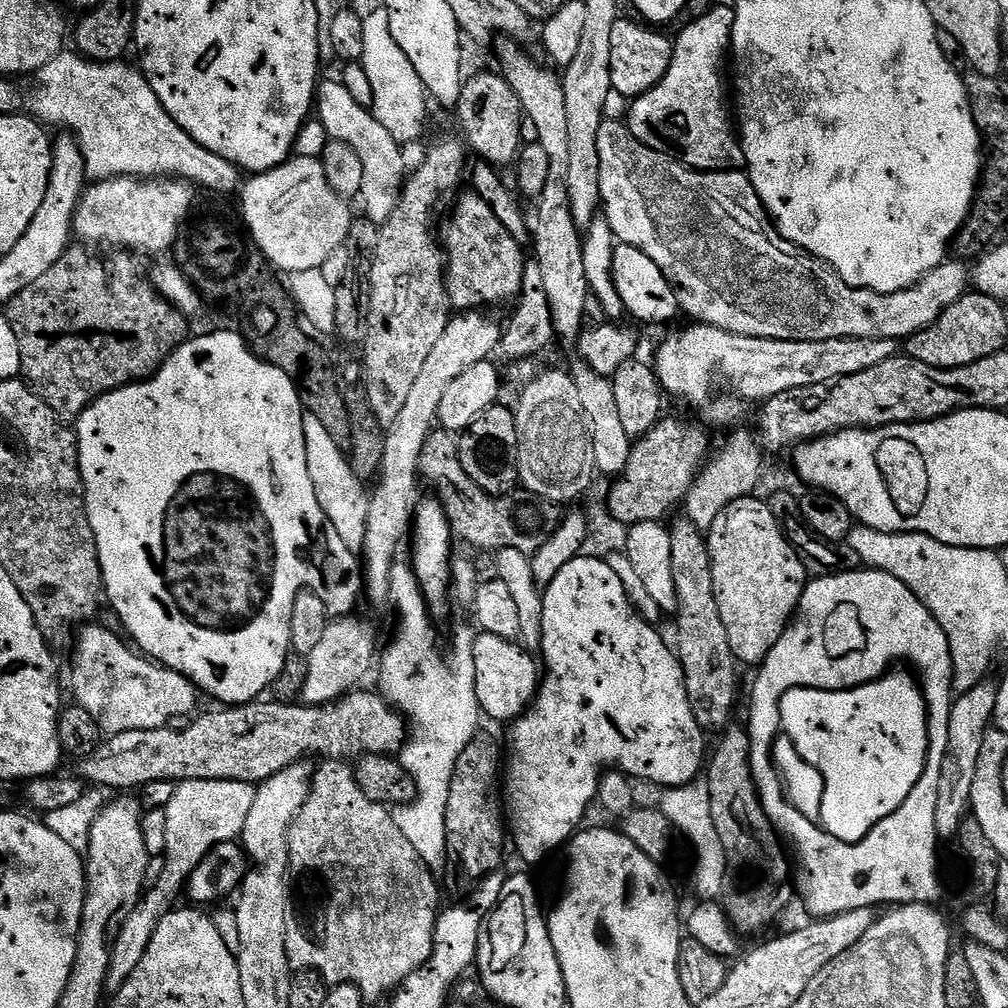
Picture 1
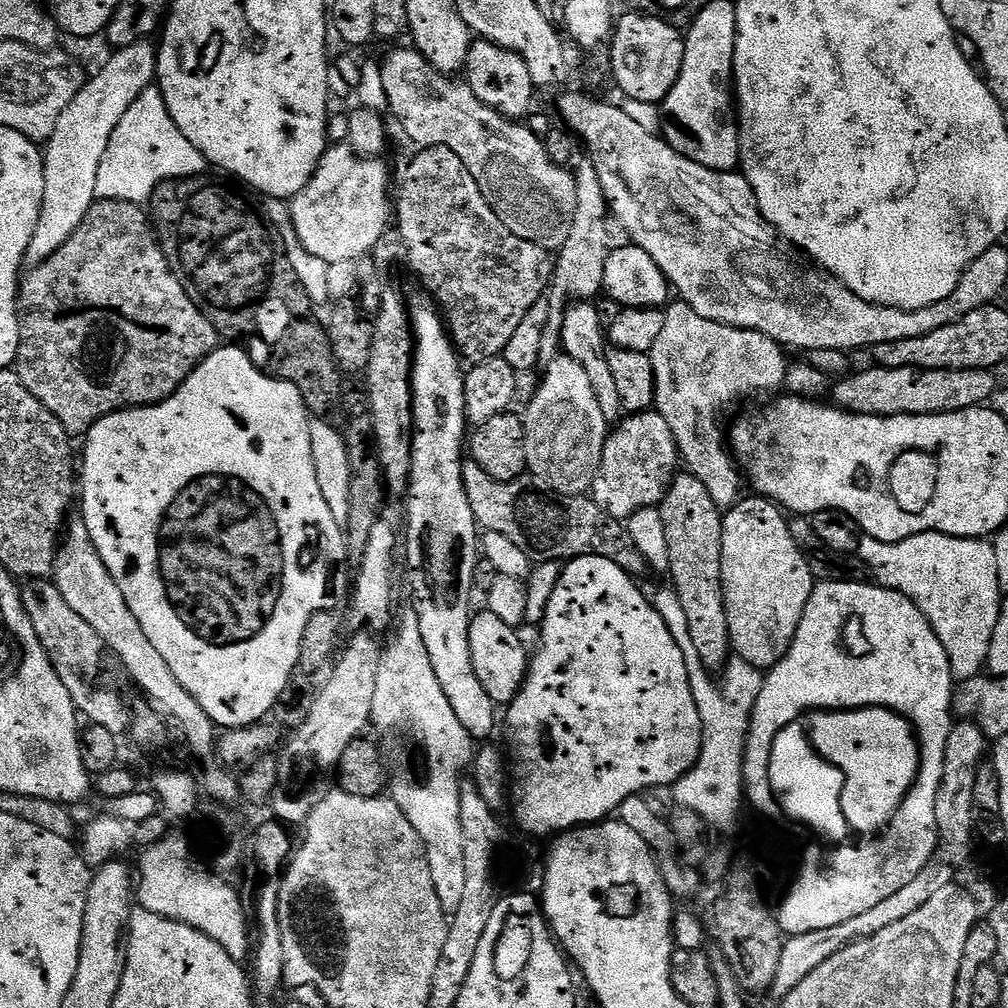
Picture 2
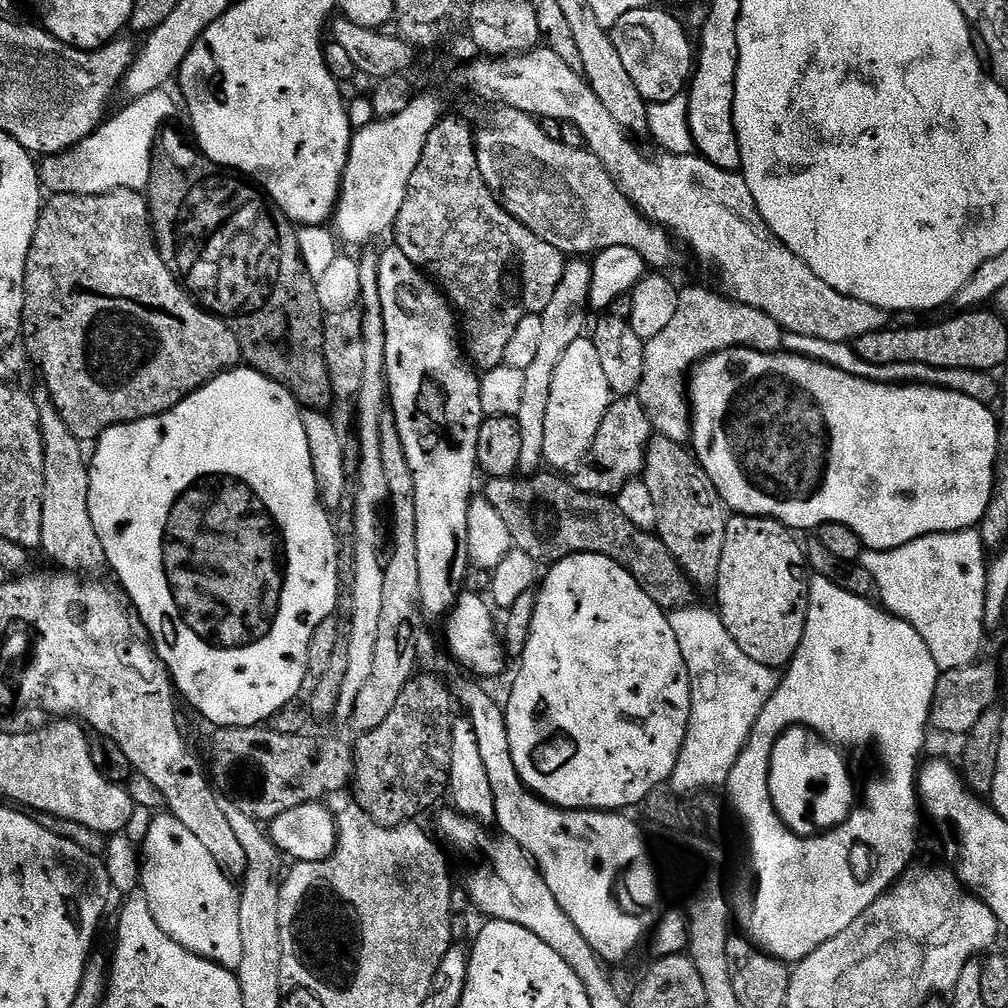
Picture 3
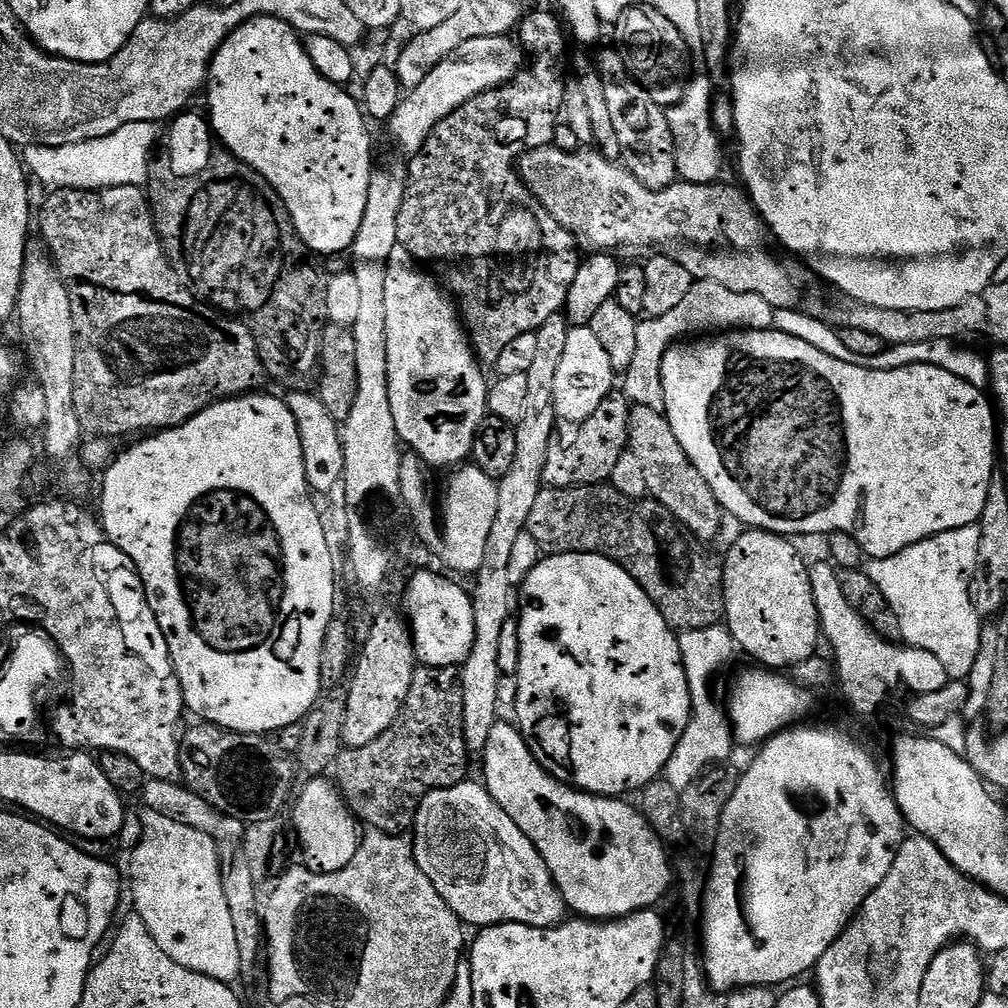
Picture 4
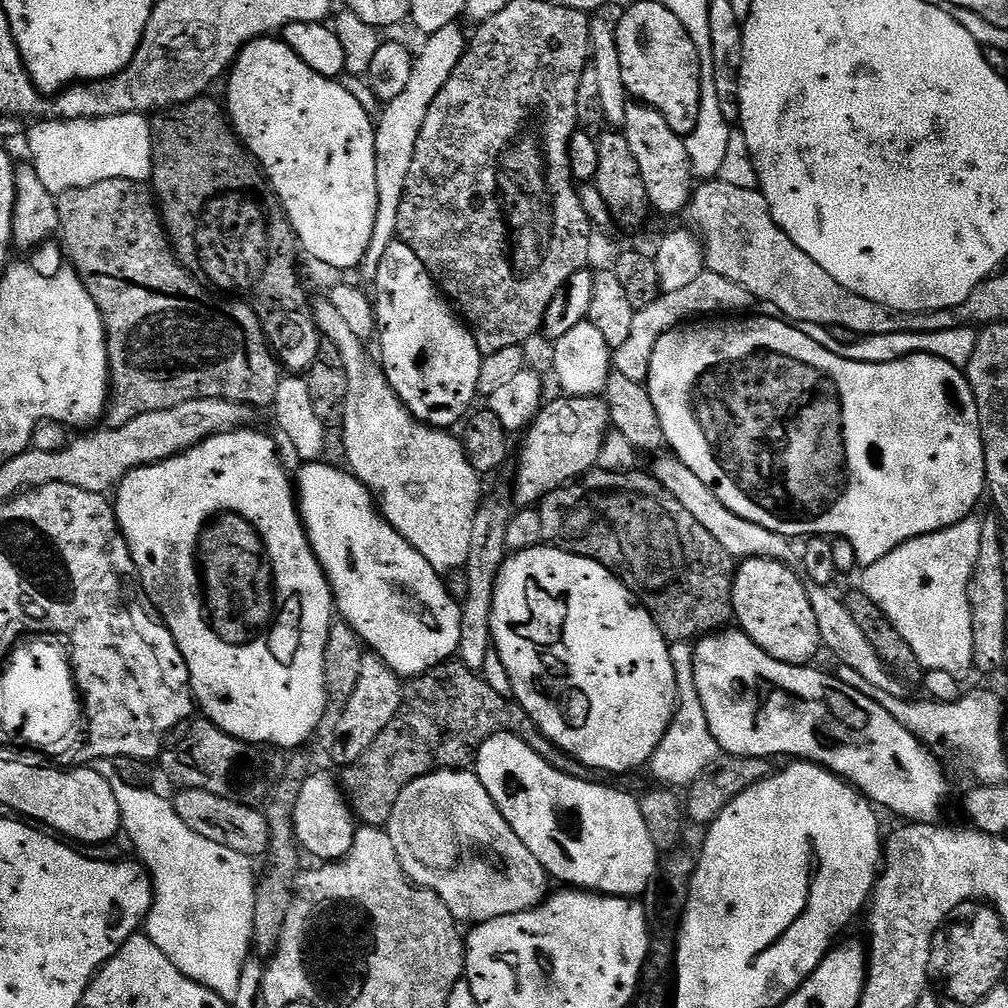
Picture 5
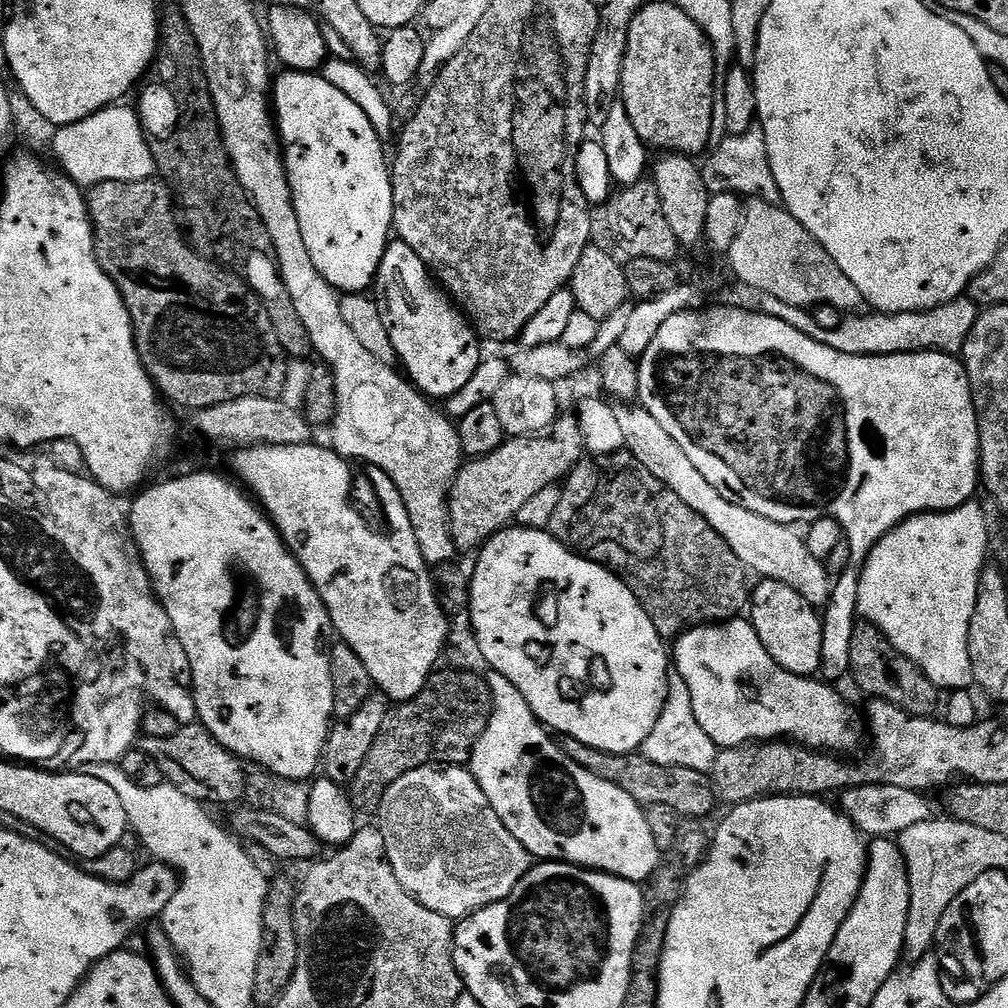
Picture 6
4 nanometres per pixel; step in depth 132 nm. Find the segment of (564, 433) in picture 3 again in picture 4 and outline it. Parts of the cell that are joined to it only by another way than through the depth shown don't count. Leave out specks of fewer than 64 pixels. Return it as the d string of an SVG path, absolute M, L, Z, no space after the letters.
M590 326L569 329L566 338L565 353L558 366L554 384L554 406L559 421L584 423L586 418L598 410L598 406L613 391L616 373L610 366L610 358L603 349L602 342L595 337Z

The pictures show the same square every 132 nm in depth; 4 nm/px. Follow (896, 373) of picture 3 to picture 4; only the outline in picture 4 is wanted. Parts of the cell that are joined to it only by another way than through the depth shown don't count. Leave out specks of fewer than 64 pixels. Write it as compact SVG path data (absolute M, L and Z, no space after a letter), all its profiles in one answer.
M790 308L776 309L773 327L779 332L784 332L786 334L790 334L792 337L800 338L804 342L809 342L810 345L817 347L818 350L822 350L823 353L830 354L832 357L836 357L842 362L850 362L851 365L861 365L863 368L874 370L892 370L900 369L902 366L914 364L930 364L938 366L940 369L949 371L950 374L954 374L955 377L962 378L963 381L968 381L972 386L981 390L987 389L991 381L991 372L988 368L988 360L985 357L982 358L978 353L972 350L960 348L964 346L957 346L953 341L946 339L935 340L931 344L906 343L891 345L878 355L871 355L870 358L861 358L856 354L851 354L850 350L846 350L839 338L839 333L832 328L831 325L825 324L823 320L814 319L813 316L802 310Z

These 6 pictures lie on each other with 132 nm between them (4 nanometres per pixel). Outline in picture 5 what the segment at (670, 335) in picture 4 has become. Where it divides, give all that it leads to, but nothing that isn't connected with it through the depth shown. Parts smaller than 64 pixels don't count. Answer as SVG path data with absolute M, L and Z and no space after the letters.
M705 270L696 281L690 282L683 289L663 292L650 306L637 311L626 342L622 342L622 346L614 350L614 371L630 378L630 382L644 384L650 374L650 358L654 354L654 346L658 346L658 338L662 338L662 334L681 327L693 318L716 318L721 314L747 313L747 308L751 309L755 300L755 296L745 287L723 278L720 274L714 274L713 271Z

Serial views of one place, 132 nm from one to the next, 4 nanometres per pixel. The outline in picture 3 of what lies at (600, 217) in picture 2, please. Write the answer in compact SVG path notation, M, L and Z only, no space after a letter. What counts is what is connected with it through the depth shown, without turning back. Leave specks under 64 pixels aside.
M569 259L562 270L562 282L558 282L558 290L554 290L554 295L546 305L546 310L540 313L542 338L540 339L538 355L534 358L534 363L531 366L526 366L524 371L526 391L522 393L522 406L515 416L519 428L522 430L521 473L539 473L544 464L546 410L550 401L550 386L554 383L554 370L557 369L558 362L562 361L562 356L566 350L583 337L589 327L588 315L590 315L590 309L588 303L590 302L591 277L592 266L587 259Z

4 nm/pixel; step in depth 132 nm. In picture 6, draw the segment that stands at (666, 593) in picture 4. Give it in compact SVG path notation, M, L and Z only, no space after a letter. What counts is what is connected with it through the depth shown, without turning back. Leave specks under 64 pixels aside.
M621 450L619 452L611 452L608 456L585 459L568 473L562 487L564 487L564 492L561 491L559 493L558 510L554 510L554 514L548 523L547 531L552 533L552 537L559 544L569 548L576 555L581 556L583 560L589 560L595 564L601 564L603 568L609 568L635 594L638 602L644 607L646 614L652 619L658 634L662 638L675 638L690 628L715 626L726 620L737 619L743 613L740 611L743 608L745 611L749 607L750 584L744 581L746 569L743 562L738 558L738 554L734 554L734 550L730 550L730 546L726 546L726 542L720 537L718 530L714 530L710 526L710 522L706 522L706 518L702 518L702 514L690 510L690 506L686 506L686 502L682 502L682 498L678 498L678 494L674 494L674 490L670 490L665 484L658 482L658 478L654 478L654 474L650 474L650 470L646 470L646 466L638 463L632 457L631 452Z

